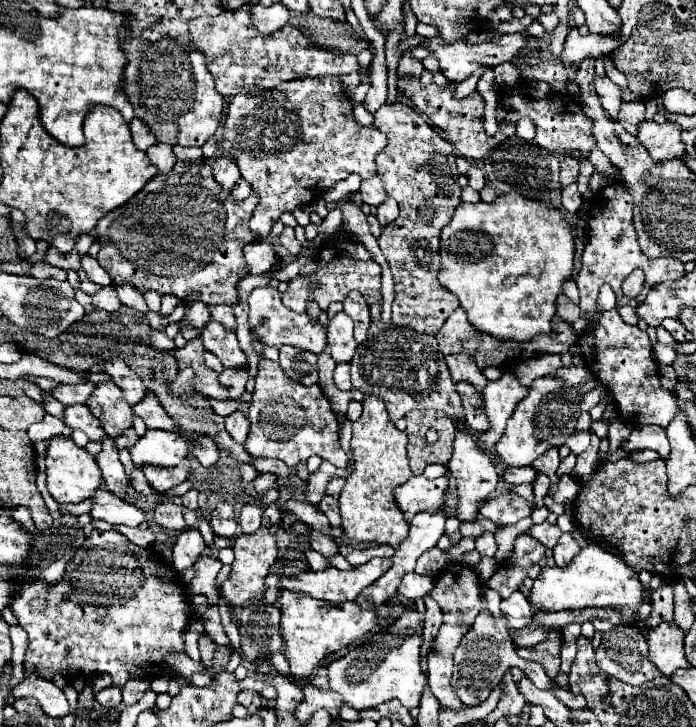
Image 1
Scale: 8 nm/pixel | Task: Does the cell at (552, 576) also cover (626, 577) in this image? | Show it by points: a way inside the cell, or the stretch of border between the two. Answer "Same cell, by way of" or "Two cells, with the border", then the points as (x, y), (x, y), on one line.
Same cell, by way of (586, 581)

